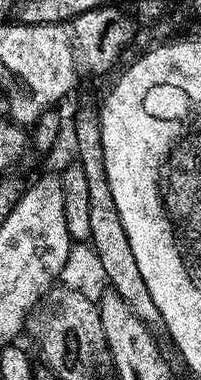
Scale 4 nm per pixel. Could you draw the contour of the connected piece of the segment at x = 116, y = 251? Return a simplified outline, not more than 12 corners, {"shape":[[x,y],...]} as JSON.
{"shape":[[97,109],[74,118],[90,241],[113,293],[165,331],[108,188]]}

